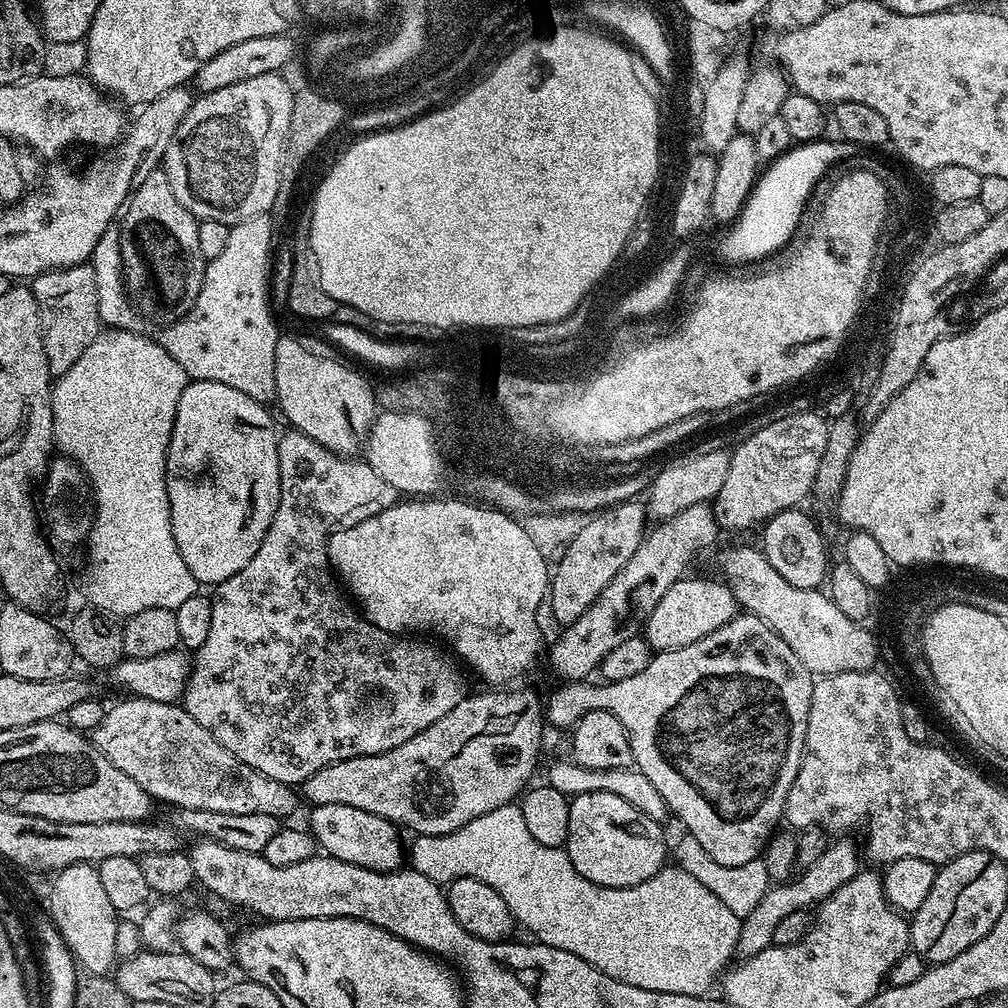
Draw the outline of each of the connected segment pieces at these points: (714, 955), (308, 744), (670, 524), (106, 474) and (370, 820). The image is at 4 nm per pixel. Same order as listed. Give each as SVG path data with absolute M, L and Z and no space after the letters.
M513 802L506 806L498 806L498 810L490 810L490 814L482 814L478 818L466 822L466 826L462 826L445 836L417 835L413 840L416 841L413 842L412 848L410 844L410 866L415 872L426 874L426 878L430 878L435 884L441 886L451 884L459 876L469 876L470 878L478 878L478 882L486 882L486 886L498 890L502 902L506 902L506 906L510 906L513 921L519 927L521 924L526 931L533 932L536 935L533 937L539 943L554 946L558 950L566 950L570 954L578 954L578 958L582 958L582 962L590 962L590 966L602 970L602 974L610 974L610 978L618 978L618 982L630 982L630 986L642 986L642 990L662 990L666 994L703 996L709 991L707 988L715 980L717 983L718 977L729 967L730 961L728 959L733 959L736 953L741 917L736 916L734 910L729 910L717 896L710 894L710 890L706 890L706 886L702 886L702 882L698 882L698 878L691 877L690 874L686 874L686 870L681 868L665 866L661 868L658 874L646 878L646 882L638 882L638 886L626 886L625 888L598 886L594 882L582 878L582 874L578 874L578 870L574 870L574 862L570 862L568 853L564 848L542 846L542 842L537 842L530 835L530 829L526 826L526 818L522 818L519 803Z
M288 430L285 436L283 433L279 437L280 501L274 514L274 522L270 522L270 530L266 530L266 538L262 538L258 554L254 554L254 558L250 558L250 562L246 562L246 566L238 570L238 574L226 578L226 582L215 585L211 593L210 635L206 642L202 642L200 648L195 649L191 657L192 673L188 676L188 685L184 687L182 707L190 713L194 722L198 722L198 726L206 726L206 730L210 730L210 734L214 734L214 738L222 742L222 746L226 746L230 754L234 754L234 758L266 774L266 778L274 778L283 784L302 782L310 778L310 774L322 770L322 766L330 766L339 760L355 756L377 756L386 750L394 750L402 746L402 742L414 738L414 734L426 730L426 726L434 726L438 718L450 714L450 710L454 710L454 706L458 706L458 702L466 695L464 680L460 677L459 670L434 645L412 640L420 638L409 638L407 635L387 632L374 626L353 607L341 585L334 579L333 569L328 562L328 537L333 529L361 514L373 516L375 512L393 508L398 502L396 488L390 486L390 482L378 478L378 474L374 474L367 462L360 461L359 464L358 461L359 459L345 458L337 452L331 452L326 446L314 442L314 438L295 430Z
M711 503L686 506L669 520L657 523L657 528L644 536L641 544L631 555L613 580L605 586L597 600L585 610L581 617L563 629L561 636L552 644L552 653L548 660L552 668L564 680L584 682L588 676L599 669L600 664L614 650L626 642L626 638L637 635L648 616L658 602L662 602L662 594L674 586L685 575L692 556L708 548L722 532L716 522Z
M123 327L101 331L100 335L90 342L86 354L66 370L64 376L55 381L52 389L52 435L57 449L60 448L65 457L73 464L80 465L84 470L88 483L92 486L94 497L94 515L92 529L88 532L86 549L88 548L88 565L84 568L84 592L88 595L87 603L91 607L107 612L113 618L127 618L138 614L142 610L155 608L170 608L175 610L186 602L186 598L197 595L198 585L194 574L190 574L190 566L182 562L182 554L178 550L178 542L174 542L174 530L170 522L170 502L168 501L168 487L166 478L168 474L168 443L172 437L174 418L178 410L178 398L182 398L182 390L190 383L189 376L184 373L182 366L174 360L172 355L161 346L159 339L150 340L146 336L139 336L136 332L124 332Z
M317 804L311 811L307 827L327 855L375 872L394 872L405 863L406 848L400 845L401 829L391 820L345 804Z

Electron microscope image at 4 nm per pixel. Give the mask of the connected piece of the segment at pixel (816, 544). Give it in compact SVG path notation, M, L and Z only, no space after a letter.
M799 507L788 508L766 521L762 528L762 551L770 566L774 566L774 570L778 570L778 574L782 574L790 586L819 589L827 581L830 571L830 559L824 546L826 538L817 521L812 521L806 513L800 511Z

